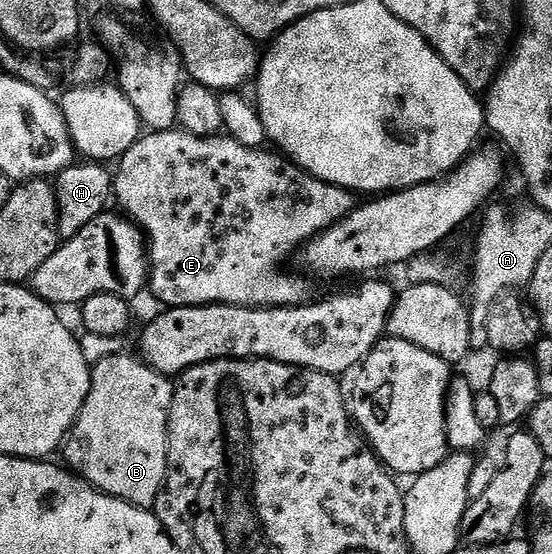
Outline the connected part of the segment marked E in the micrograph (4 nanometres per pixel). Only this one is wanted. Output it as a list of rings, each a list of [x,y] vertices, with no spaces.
[[[173,127],[145,132],[120,158],[114,169],[114,201],[146,238],[146,289],[161,301],[161,306],[271,307],[302,305],[309,300],[307,283],[280,269],[280,264],[323,229],[347,217],[357,208],[358,197],[318,180],[279,152],[268,152],[267,148],[242,147],[227,135],[199,137]]]

